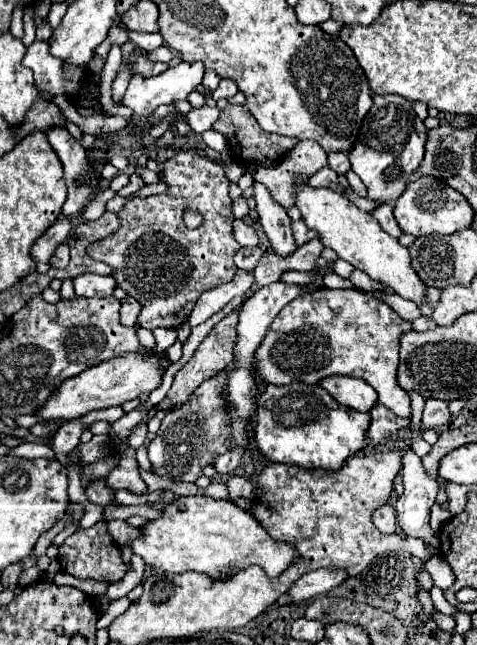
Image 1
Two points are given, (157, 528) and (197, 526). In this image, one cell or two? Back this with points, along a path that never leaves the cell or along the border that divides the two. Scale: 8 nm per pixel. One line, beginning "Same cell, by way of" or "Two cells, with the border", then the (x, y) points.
Same cell, by way of (180, 527)

